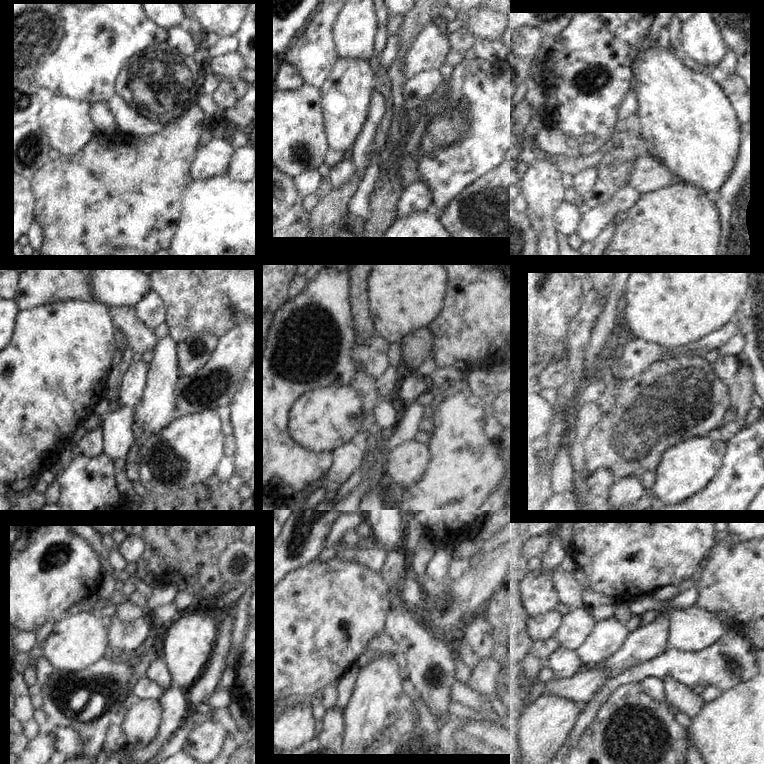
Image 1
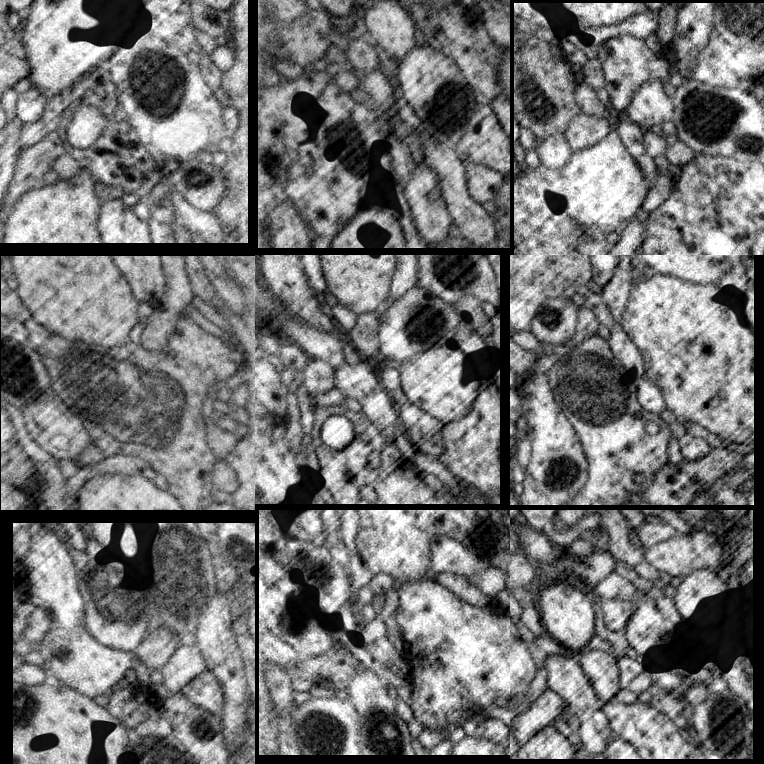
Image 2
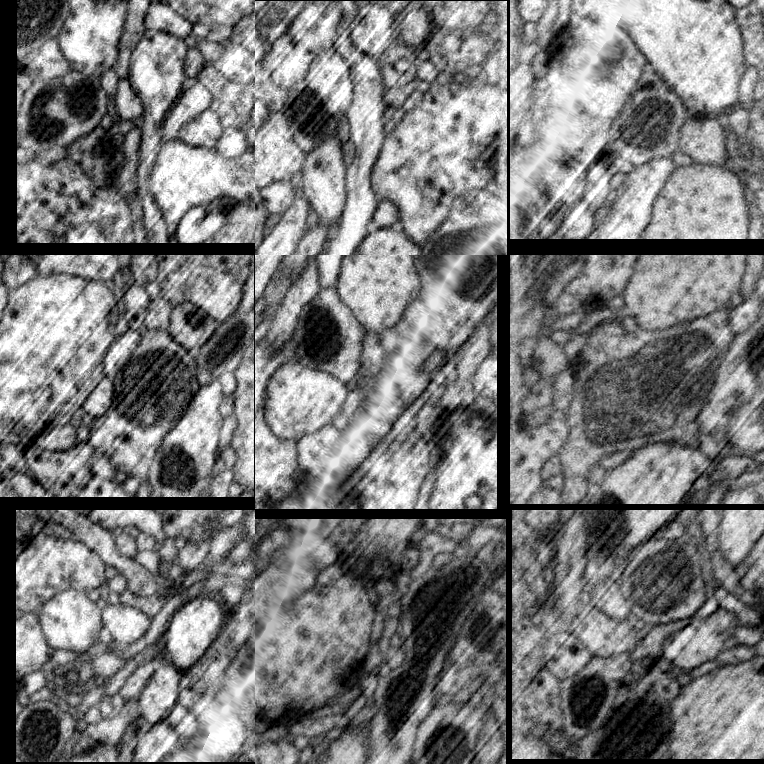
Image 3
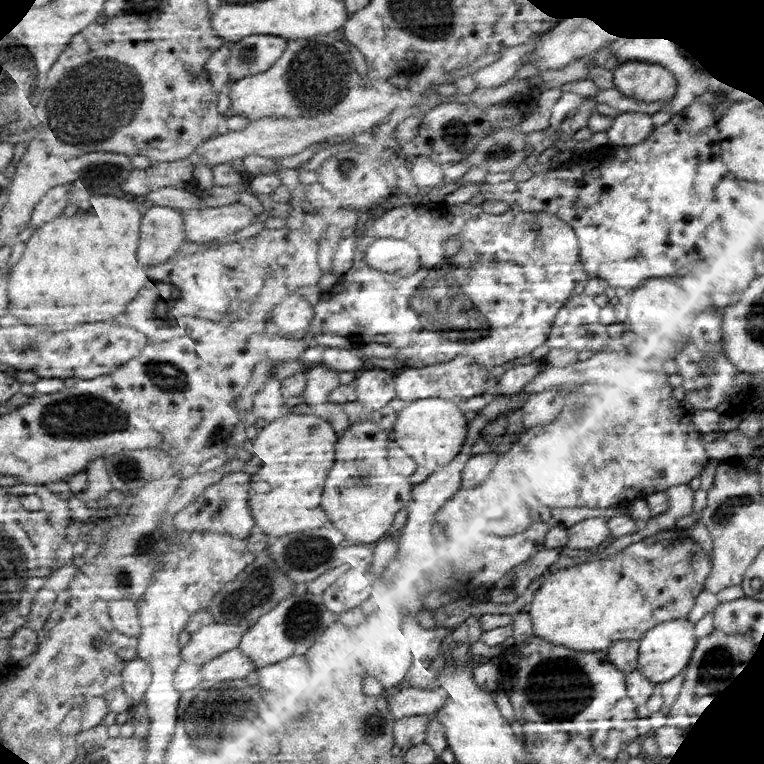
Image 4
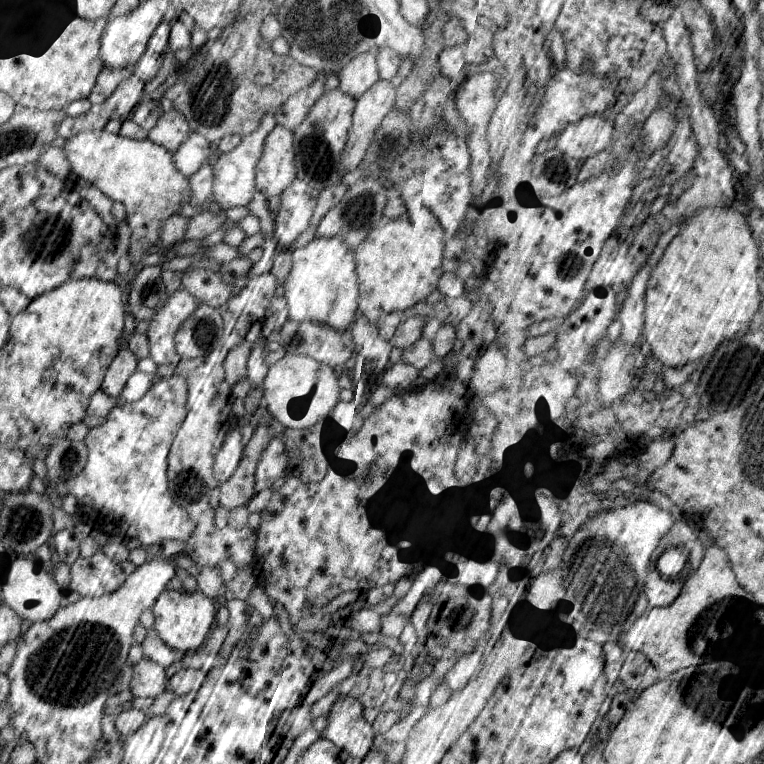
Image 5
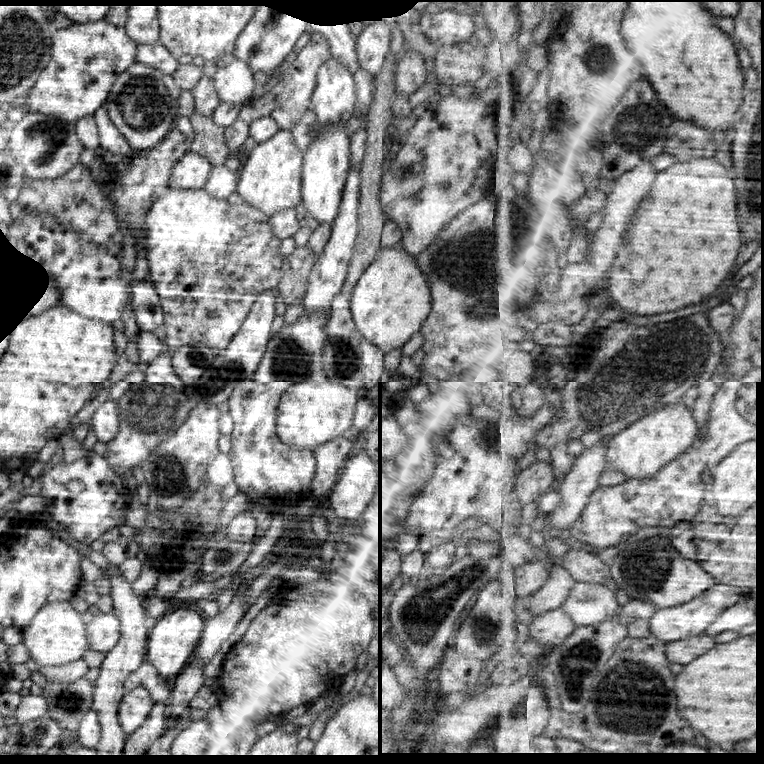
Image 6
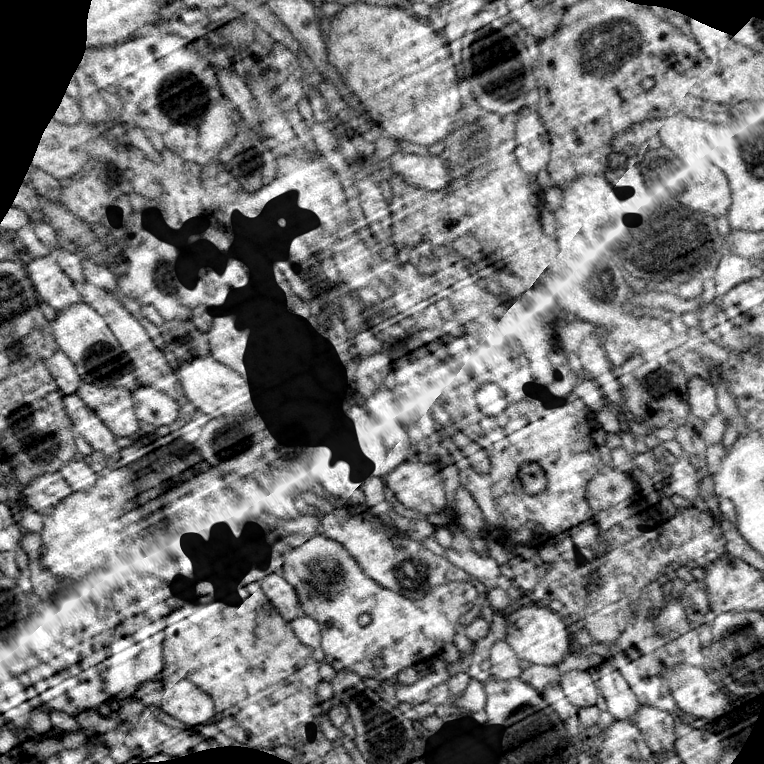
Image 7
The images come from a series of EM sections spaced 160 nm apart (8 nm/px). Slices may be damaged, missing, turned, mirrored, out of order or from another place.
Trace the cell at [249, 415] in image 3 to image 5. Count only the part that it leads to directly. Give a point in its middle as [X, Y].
[273, 463]

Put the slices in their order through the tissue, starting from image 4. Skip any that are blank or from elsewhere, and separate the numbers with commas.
4, 5, 7, 2, 3, 6, 1

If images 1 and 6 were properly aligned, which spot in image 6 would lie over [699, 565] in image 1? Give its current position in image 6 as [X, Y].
[692, 519]

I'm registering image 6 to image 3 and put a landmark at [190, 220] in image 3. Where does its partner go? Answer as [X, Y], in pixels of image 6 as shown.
[175, 253]

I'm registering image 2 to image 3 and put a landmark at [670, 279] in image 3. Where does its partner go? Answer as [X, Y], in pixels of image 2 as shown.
[97, 292]

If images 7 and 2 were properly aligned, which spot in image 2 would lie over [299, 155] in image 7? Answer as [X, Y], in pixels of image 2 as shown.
[173, 217]

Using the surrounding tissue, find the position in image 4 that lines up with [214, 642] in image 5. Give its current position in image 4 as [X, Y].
[649, 271]

